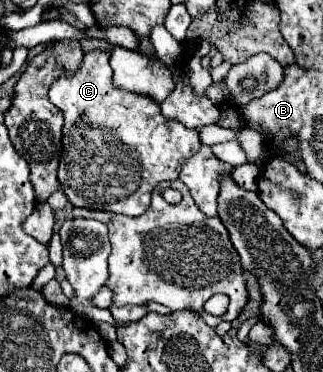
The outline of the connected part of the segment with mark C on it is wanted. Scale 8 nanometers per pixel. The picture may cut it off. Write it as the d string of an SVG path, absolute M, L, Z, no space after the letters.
M109 51L83 53L81 67L75 73L65 71L63 75L59 75L59 79L55 79L55 83L49 87L47 99L53 101L53 105L61 109L65 117L61 129L65 161L59 163L57 177L63 193L75 207L101 209L137 217L149 207L153 187L161 181L177 179L181 163L185 163L185 159L189 159L189 155L195 155L201 147L199 133L187 129L183 123L177 123L177 119L165 119L161 115L159 103L155 103L149 95L121 91L113 85Z

